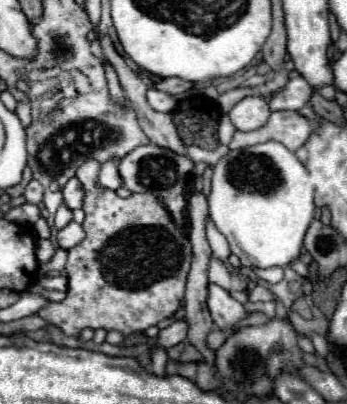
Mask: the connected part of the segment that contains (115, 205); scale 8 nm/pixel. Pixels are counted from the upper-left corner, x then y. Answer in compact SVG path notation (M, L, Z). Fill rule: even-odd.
M87 160L77 170L77 180L85 190L85 240L69 250L69 260L65 264L69 274L67 298L63 302L49 302L43 306L37 316L41 316L47 324L57 326L65 336L77 336L83 328L103 328L115 330L123 336L131 336L135 332L145 332L151 326L157 326L161 320L171 318L179 308L185 294L185 280L189 274L191 242L185 236L183 228L177 226L169 214L169 210L159 202L159 198L151 194L131 194L129 198L119 198L113 190L99 190L95 186L99 174L99 162Z

